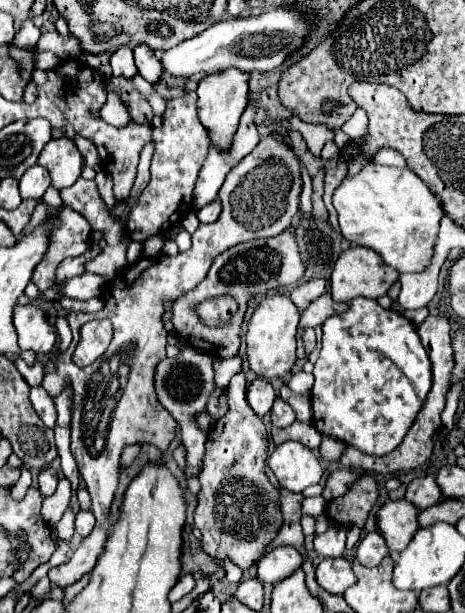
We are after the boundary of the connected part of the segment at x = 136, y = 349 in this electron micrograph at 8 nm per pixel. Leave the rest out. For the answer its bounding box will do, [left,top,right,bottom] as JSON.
[43,136,301,588]

